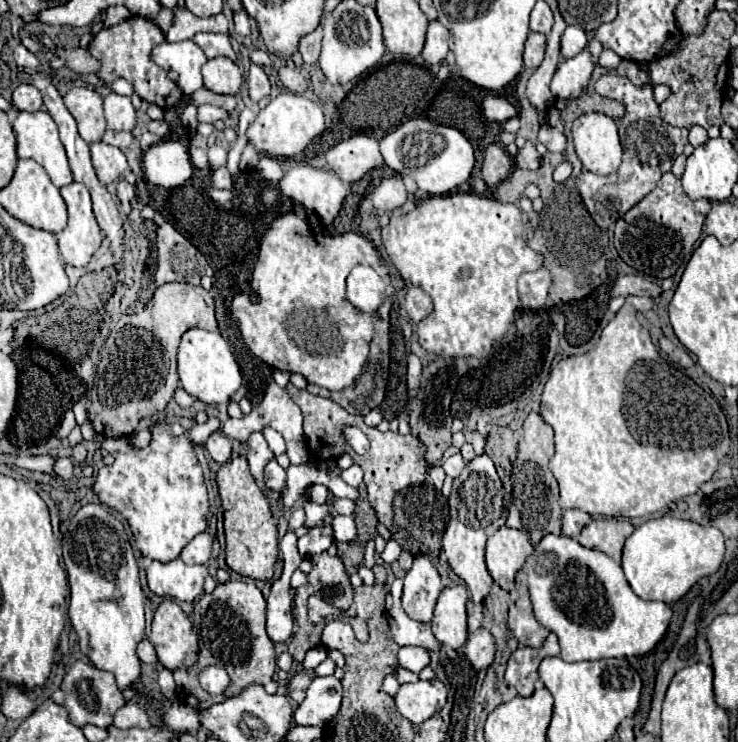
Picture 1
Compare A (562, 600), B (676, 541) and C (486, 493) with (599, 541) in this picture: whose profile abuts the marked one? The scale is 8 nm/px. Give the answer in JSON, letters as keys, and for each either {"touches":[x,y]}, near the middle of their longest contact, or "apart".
{"A":{"touches":[598,550]},"B":{"touches":[623,545]},"C":"apart"}

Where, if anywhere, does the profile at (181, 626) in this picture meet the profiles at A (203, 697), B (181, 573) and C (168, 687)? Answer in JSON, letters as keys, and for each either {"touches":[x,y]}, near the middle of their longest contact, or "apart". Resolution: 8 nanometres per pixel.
{"A":{"touches":[198,647]},"B":{"touches":[171,599]},"C":{"touches":[166,668]}}

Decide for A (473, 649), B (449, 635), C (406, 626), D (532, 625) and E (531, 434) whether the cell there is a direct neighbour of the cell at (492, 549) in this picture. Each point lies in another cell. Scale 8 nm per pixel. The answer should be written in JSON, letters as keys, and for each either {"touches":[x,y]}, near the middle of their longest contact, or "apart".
{"A":"apart","B":"apart","C":"apart","D":{"touches":[515,576]},"E":{"touches":[523,531]}}

